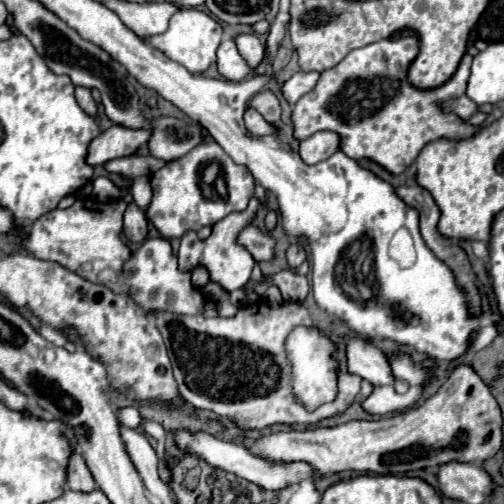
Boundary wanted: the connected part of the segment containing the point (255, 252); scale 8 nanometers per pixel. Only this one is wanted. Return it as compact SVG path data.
M246 226L240 230L236 242L240 246L244 246L256 262L262 262L262 260L270 260L274 256L274 240L268 236L268 234L262 234L258 228L254 226Z

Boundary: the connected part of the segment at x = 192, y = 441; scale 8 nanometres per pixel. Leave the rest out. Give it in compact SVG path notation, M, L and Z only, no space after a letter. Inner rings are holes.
M188 428L172 430L172 438L174 438L174 444L180 452L192 454L192 456L204 460L206 464L210 464L214 468L220 468L224 472L232 472L238 478L246 478L246 480L250 480L250 482L254 482L266 490L282 490L284 486L294 484L296 480L314 478L312 472L308 472L308 468L304 468L304 464L296 464L296 468L280 468L280 464L264 464L264 460L256 460L256 456L248 456L248 452L244 452L244 448L240 448L240 444L220 440L220 438L216 438L204 430L194 430L194 432Z

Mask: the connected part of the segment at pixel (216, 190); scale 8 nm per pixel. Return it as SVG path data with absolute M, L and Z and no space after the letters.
M216 142L200 144L188 156L168 162L150 178L150 184L154 196L146 216L164 238L182 238L190 230L214 226L232 212L244 212L254 192L248 168L236 164Z

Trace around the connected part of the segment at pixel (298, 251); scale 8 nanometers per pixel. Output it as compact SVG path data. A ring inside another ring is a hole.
M292 244L288 250L286 250L286 262L290 268L298 268L302 262L306 260L306 252L300 244Z

